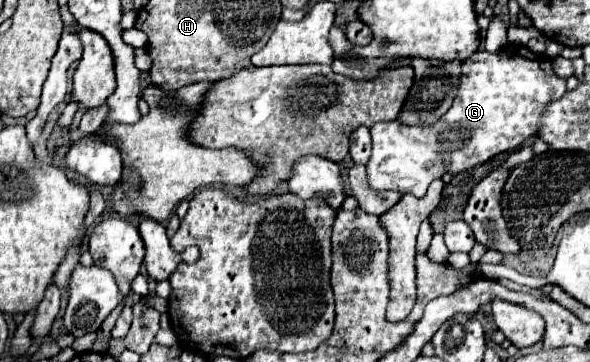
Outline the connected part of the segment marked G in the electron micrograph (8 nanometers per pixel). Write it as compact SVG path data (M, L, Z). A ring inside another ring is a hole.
M522 45L522 53L530 53L530 57L508 49L500 53L476 51L462 63L462 77L452 107L434 125L410 127L400 121L376 123L370 129L372 157L366 165L370 187L424 197L428 185L444 173L450 171L458 175L534 137L546 105L566 93L566 79L554 73L552 59L548 61L534 55L526 45Z

